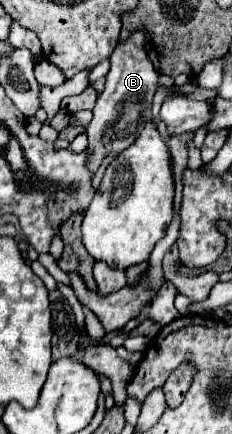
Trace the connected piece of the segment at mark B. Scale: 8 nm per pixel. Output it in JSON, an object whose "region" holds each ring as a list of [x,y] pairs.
{"region":[[[134,32],[130,36],[130,40],[120,42],[110,56],[112,68],[106,76],[106,88],[98,96],[96,106],[92,110],[94,118],[86,128],[88,150],[90,150],[88,168],[92,172],[98,170],[100,162],[104,160],[104,156],[108,152],[122,152],[124,148],[134,144],[134,140],[138,138],[138,132],[142,132],[146,122],[152,120],[150,110],[152,110],[152,96],[154,96],[156,88],[172,84],[172,80],[164,78],[162,74],[158,74],[154,70],[152,62],[146,56],[144,40],[146,40],[146,32]]]}

